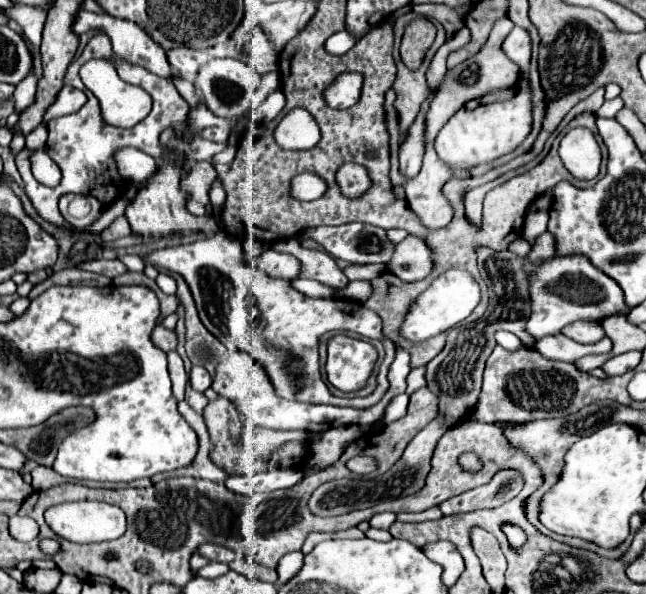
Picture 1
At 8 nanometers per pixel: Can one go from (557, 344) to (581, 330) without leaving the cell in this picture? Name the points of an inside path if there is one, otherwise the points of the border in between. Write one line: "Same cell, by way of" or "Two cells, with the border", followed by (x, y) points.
Two cells, with the border (561, 334), (567, 335), (570, 339), (575, 339), (578, 343), (586, 345), (596, 344), (606, 336)

